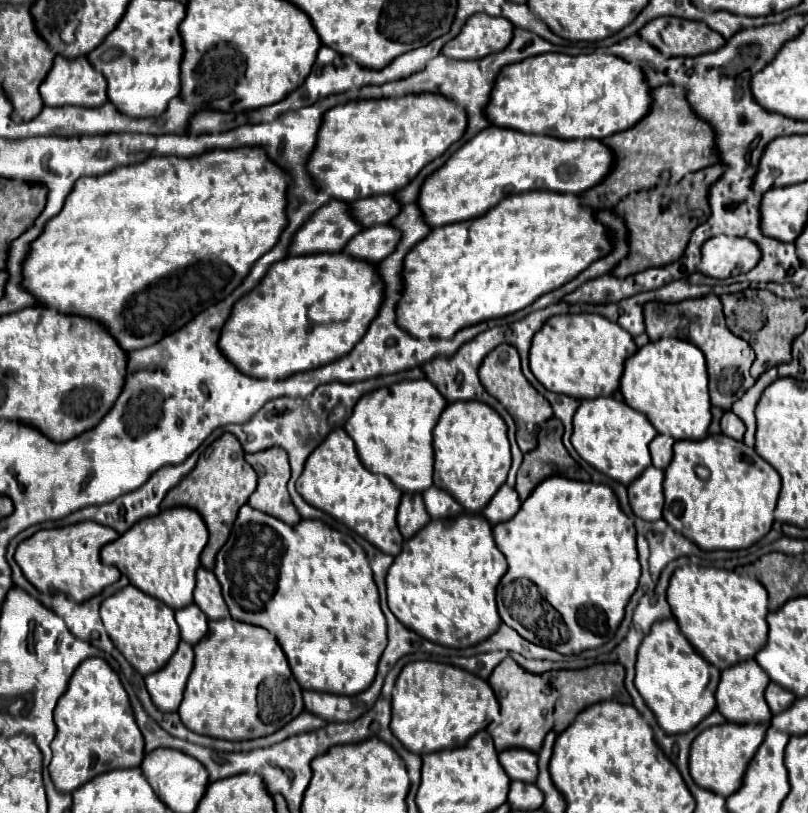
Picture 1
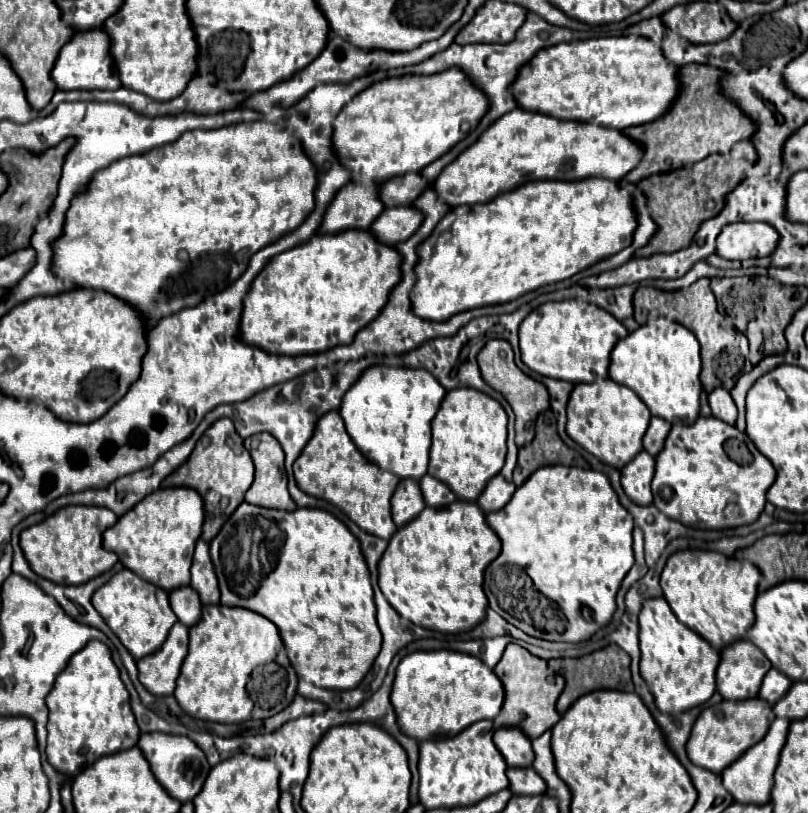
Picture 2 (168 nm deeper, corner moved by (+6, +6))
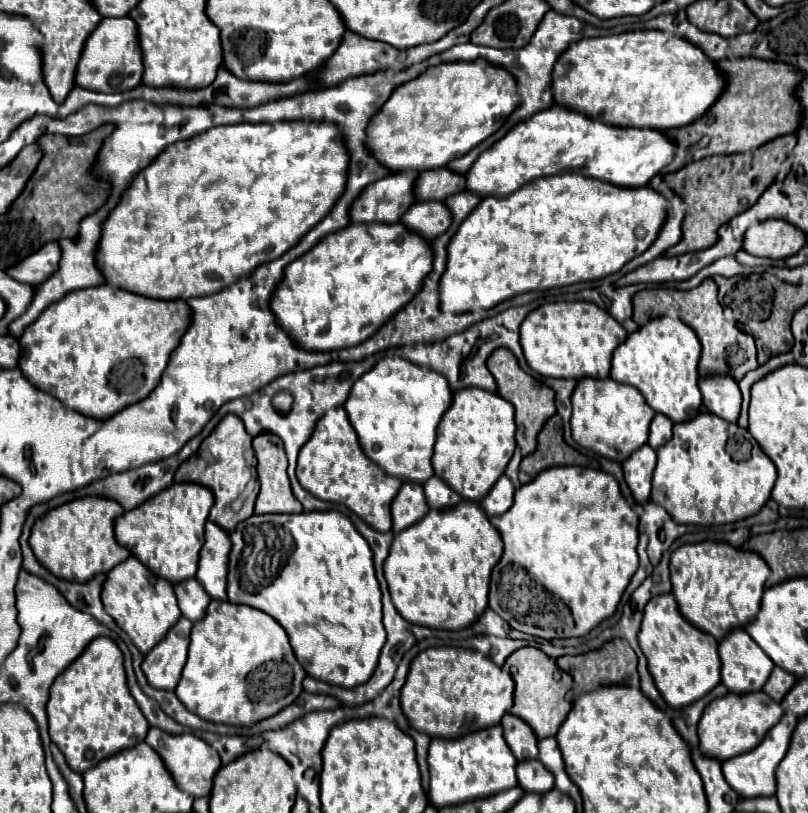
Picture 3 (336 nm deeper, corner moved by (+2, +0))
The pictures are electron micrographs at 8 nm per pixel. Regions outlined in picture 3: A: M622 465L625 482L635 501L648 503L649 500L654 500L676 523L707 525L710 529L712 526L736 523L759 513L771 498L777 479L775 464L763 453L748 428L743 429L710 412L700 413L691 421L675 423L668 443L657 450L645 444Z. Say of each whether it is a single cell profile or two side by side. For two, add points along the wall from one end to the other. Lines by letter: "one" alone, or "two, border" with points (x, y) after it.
A: two, border (656, 450), (655, 466), (651, 477), (650, 499)

